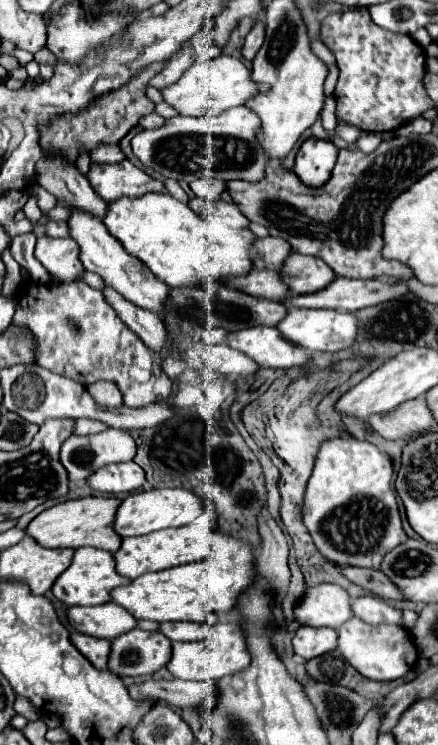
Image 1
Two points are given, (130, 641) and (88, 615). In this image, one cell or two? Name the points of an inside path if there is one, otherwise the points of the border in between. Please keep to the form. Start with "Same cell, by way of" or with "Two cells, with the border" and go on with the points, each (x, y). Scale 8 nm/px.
Two cells, with the border (111, 641), (114, 640), (117, 636), (120, 636), (125, 632), (130, 632), (131, 630), (133, 630), (133, 628), (137, 627)

